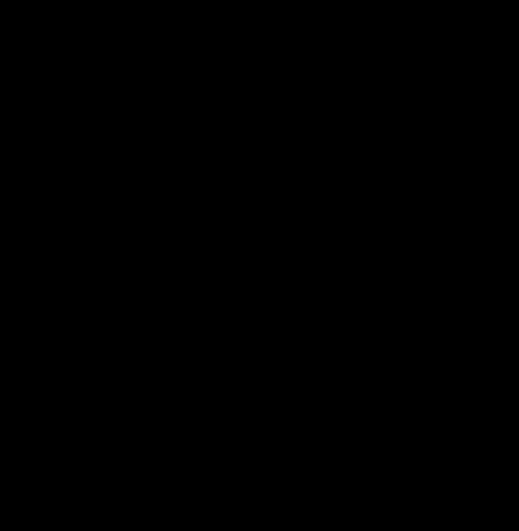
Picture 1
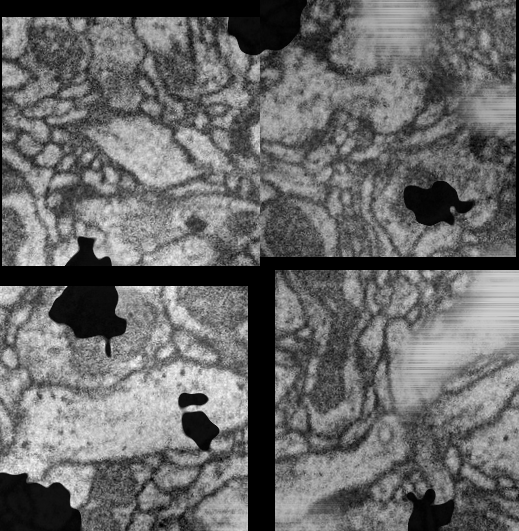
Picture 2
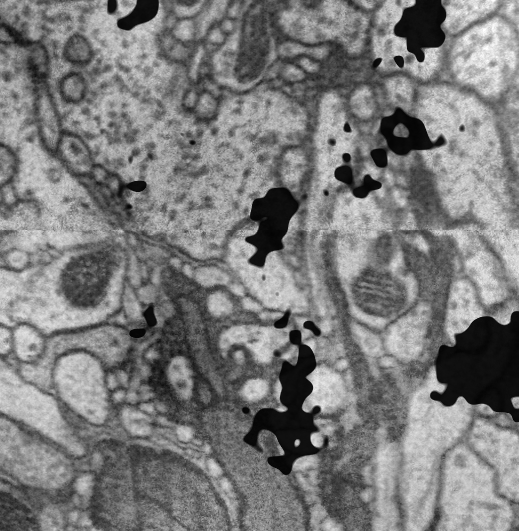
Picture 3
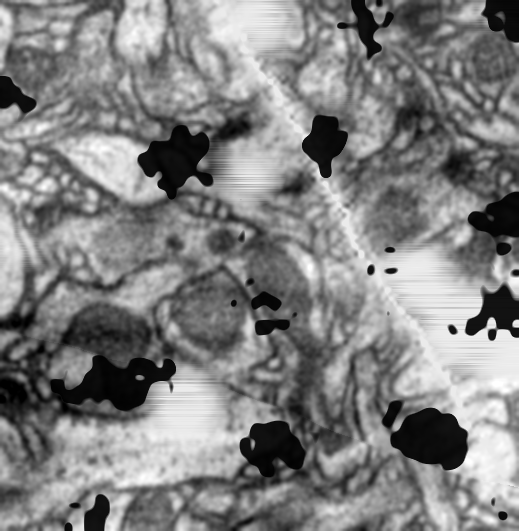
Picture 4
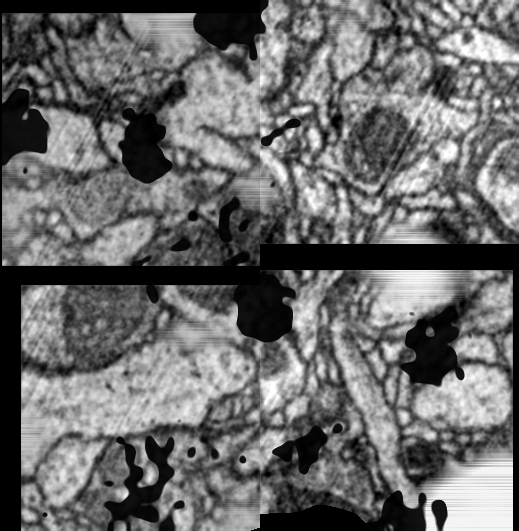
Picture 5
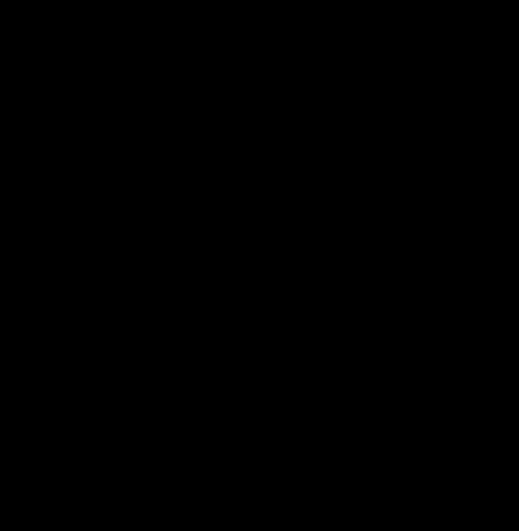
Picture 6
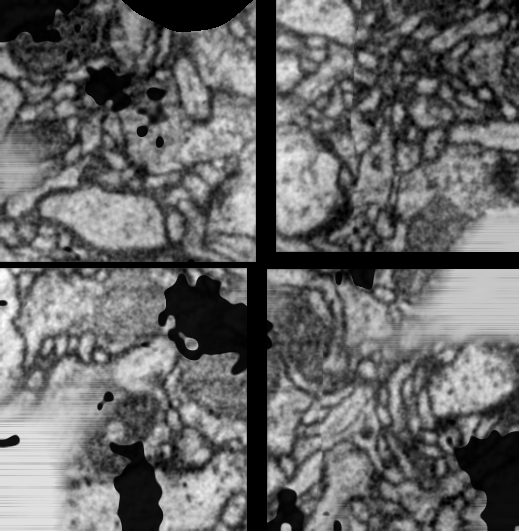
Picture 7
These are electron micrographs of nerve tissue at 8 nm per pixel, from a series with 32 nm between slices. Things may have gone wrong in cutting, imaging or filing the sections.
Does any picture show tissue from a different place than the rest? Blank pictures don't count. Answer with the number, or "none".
3

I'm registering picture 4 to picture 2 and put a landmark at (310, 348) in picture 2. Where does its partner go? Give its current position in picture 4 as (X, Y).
(277, 379)

